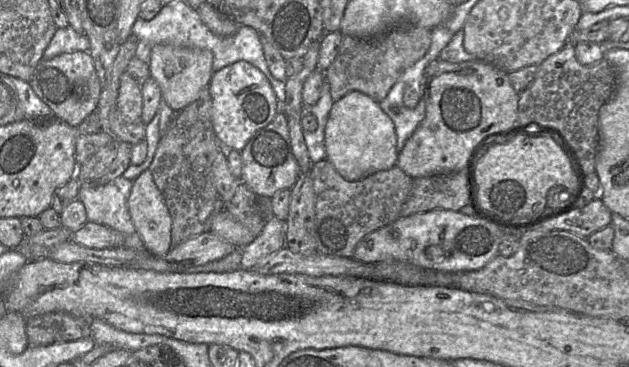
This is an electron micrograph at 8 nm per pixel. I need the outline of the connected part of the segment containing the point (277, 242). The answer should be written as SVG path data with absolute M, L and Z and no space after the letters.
M270 216L261 233L241 249L241 269L250 269L267 255L285 246L285 220Z

